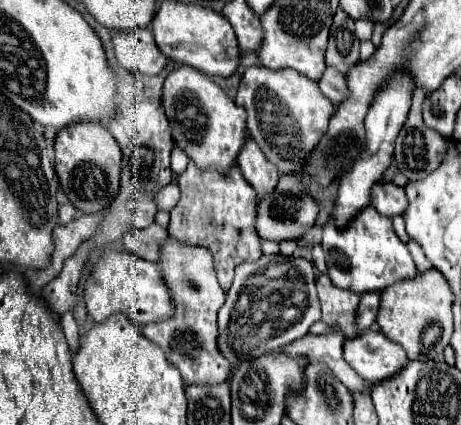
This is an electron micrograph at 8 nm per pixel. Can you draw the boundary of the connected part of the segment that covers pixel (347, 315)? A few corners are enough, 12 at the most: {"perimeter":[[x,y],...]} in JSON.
{"perimeter":[[327,274],[315,286],[325,324],[339,324],[347,338],[359,294],[333,286]]}

